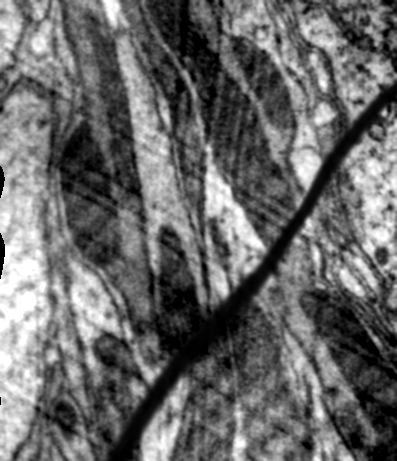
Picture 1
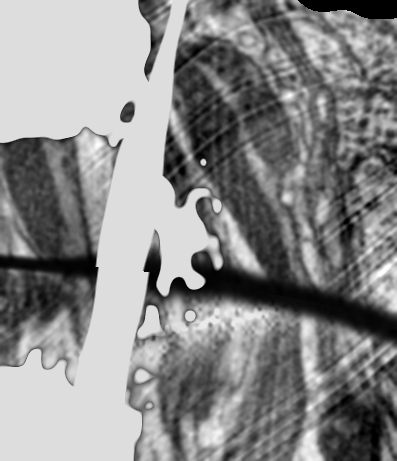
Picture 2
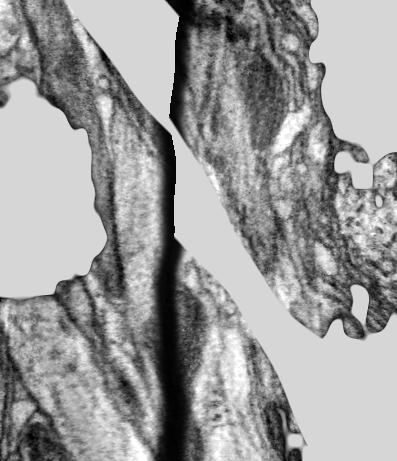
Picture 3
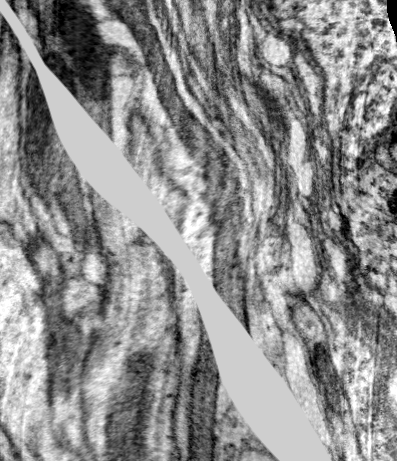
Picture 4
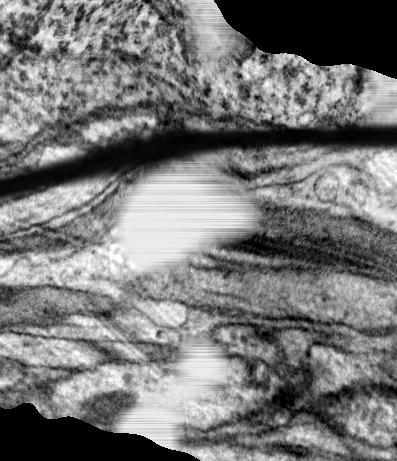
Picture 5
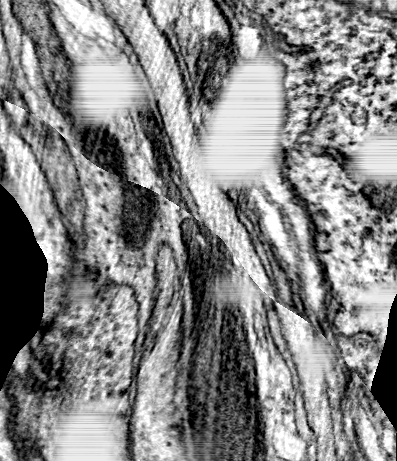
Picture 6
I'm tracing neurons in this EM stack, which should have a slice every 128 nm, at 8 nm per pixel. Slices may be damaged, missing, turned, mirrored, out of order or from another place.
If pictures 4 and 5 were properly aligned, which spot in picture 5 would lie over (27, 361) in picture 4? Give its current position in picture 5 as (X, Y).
(268, 366)

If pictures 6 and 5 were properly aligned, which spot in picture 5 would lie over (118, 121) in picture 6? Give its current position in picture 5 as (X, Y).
(81, 259)

